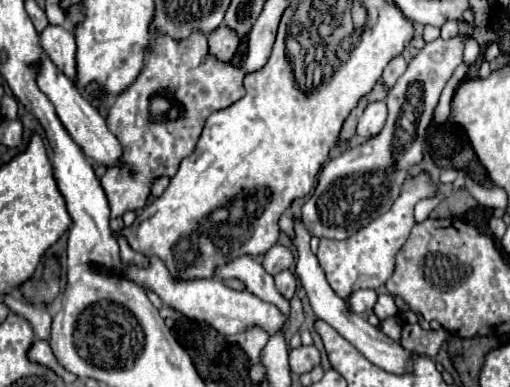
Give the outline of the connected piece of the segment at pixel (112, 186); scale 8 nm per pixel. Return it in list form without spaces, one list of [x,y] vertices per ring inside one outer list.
[[[194,31],[180,41],[158,33],[138,79],[128,87],[128,91],[118,95],[106,115],[108,129],[122,145],[124,163],[136,167],[136,179],[132,179],[128,171],[120,171],[120,167],[110,167],[100,179],[112,217],[122,217],[126,211],[142,209],[150,195],[152,181],[162,175],[176,175],[180,161],[194,151],[208,115],[226,109],[244,97],[246,91],[242,79],[242,69],[208,53],[206,33]]]

